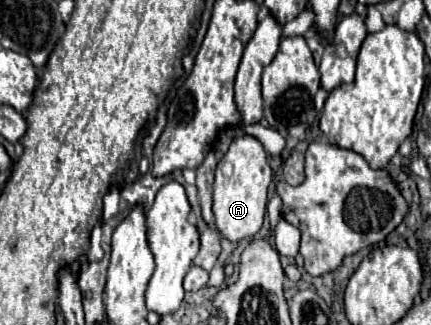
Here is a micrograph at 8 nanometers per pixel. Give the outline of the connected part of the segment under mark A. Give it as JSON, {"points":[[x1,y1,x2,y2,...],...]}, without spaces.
{"points":[[237,137,229,145,229,151,217,163,215,183,213,183,213,215,215,229,221,237,237,243,251,239,263,225,263,215,267,209,267,189,273,181,273,171,267,163,267,153,263,145,251,137]]}

